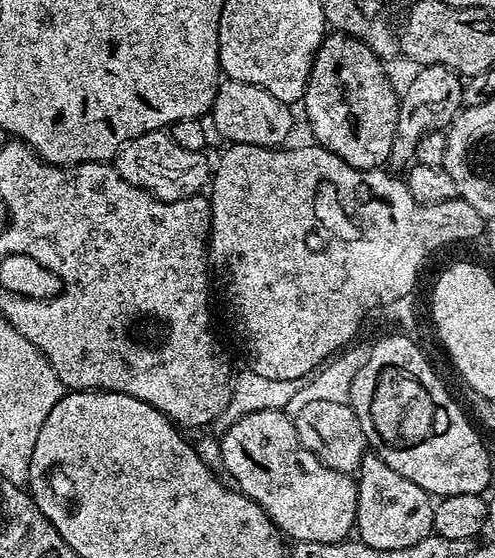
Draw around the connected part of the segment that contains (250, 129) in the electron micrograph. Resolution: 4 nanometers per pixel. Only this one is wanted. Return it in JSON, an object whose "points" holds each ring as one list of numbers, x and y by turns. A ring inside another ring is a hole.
{"points":[[225,80,217,87,213,101,211,119,213,126,226,139,226,143,251,144,252,146,280,147,289,138,293,130,293,114,286,103,275,100,271,92,255,84]]}

